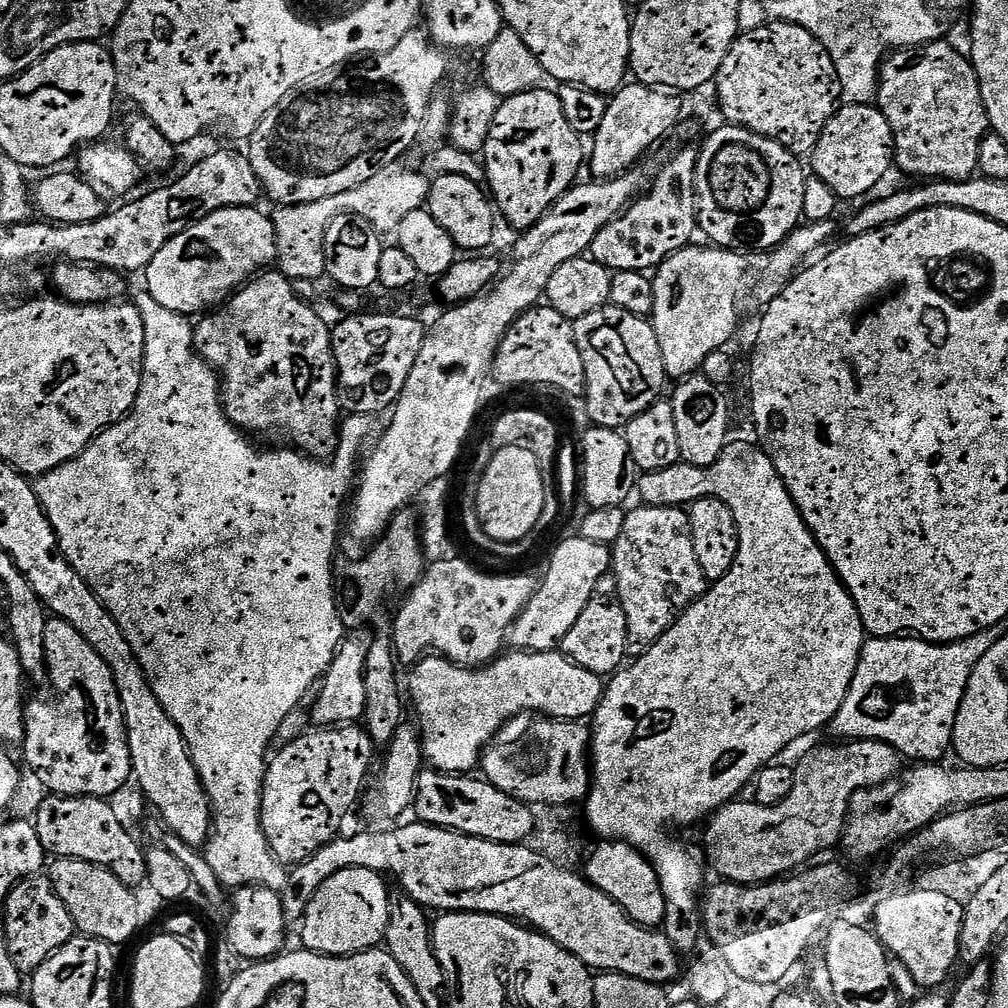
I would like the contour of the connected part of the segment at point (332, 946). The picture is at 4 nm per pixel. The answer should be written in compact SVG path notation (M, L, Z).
M351 868L334 874L314 894L314 898L304 911L302 923L299 925L300 936L304 939L303 947L309 952L317 952L323 956L353 956L359 952L368 952L383 941L384 931L388 928L388 888L384 885L385 877L369 868Z

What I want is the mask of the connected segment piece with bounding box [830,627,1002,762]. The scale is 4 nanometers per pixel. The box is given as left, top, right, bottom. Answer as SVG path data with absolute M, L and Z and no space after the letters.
M999 627L987 628L978 634L974 634L965 640L959 640L953 644L929 644L928 641L919 638L868 638L865 639L860 657L858 658L858 666L854 670L854 678L850 682L850 690L846 694L846 698L842 702L842 706L838 710L838 714L834 714L830 725L830 732L840 736L841 741L851 742L854 740L877 740L883 744L889 744L895 752L899 752L901 757L912 759L912 762L940 762L943 756L950 752L952 748L952 735L954 734L954 722L958 718L958 710L962 706L962 698L966 694L966 686L970 682L970 674L974 674L974 666L978 666L978 662L982 662L982 658L986 658L986 650L990 650L990 646L994 646L994 642L998 642L998 638L1002 632Z

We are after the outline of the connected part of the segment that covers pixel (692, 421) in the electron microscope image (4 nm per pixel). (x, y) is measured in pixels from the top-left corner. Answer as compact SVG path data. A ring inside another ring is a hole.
M704 375L689 376L687 380L675 385L676 393L670 396L674 406L674 427L678 430L678 446L683 463L693 464L699 468L708 468L722 454L724 445L729 443L728 436L728 400L724 392L708 381Z

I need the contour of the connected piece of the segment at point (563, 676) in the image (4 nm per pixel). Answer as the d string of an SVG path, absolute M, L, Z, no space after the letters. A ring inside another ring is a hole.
M519 650L509 651L507 654L501 654L492 661L491 664L486 664L478 668L461 668L459 664L452 664L445 660L442 656L435 654L425 655L424 659L419 660L418 663L411 665L408 676L408 692L412 695L412 704L416 707L416 716L420 719L418 723L418 731L422 741L422 756L425 761L428 760L433 769L445 774L468 774L479 765L480 758L484 754L485 748L497 739L496 731L503 726L507 720L515 718L519 712L536 712L532 714L539 714L544 718L551 718L554 720L570 720L573 722L583 721L585 718L591 717L595 713L596 708L600 705L600 700L604 696L604 689L606 687L605 681L601 677L595 676L590 670L582 670L582 666L578 666L574 661L569 660L563 652L557 650L554 652L522 652Z

